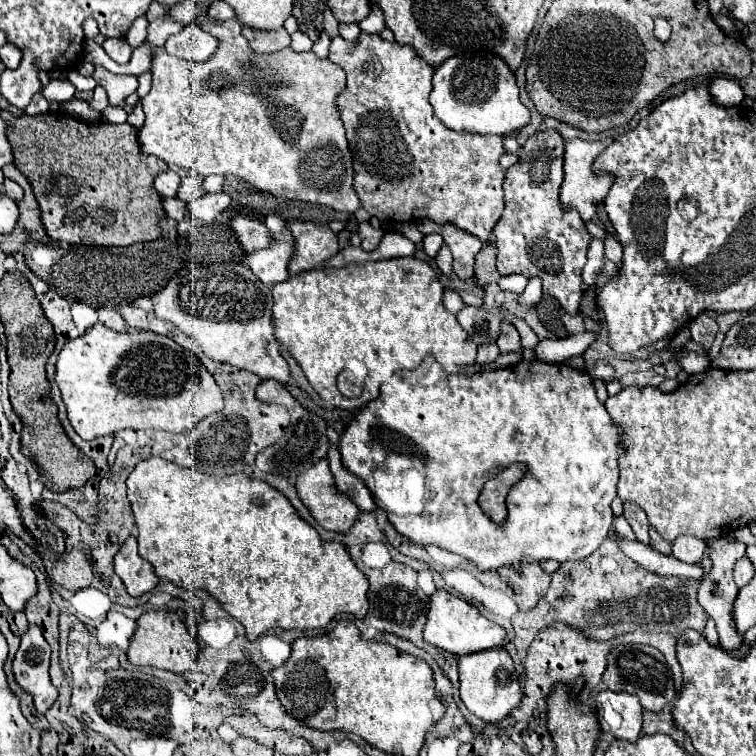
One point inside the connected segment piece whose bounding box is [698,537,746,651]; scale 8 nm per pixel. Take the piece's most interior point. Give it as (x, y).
(716, 591)

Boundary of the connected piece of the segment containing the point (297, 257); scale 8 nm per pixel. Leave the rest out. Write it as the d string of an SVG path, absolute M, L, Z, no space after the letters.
M290 219L286 221L286 229L294 237L294 253L288 267L290 275L322 267L336 253L336 233L328 225Z

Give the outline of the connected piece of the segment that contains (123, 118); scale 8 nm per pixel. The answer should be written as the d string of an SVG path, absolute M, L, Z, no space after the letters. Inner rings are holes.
M109 105L102 112L102 119L112 124L122 124L127 121L128 113L122 107L114 107Z

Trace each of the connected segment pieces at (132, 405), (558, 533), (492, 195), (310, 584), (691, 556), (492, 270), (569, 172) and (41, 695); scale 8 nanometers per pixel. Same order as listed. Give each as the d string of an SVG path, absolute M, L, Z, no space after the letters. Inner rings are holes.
M94 323L88 333L70 341L60 351L54 379L62 393L68 419L82 439L114 435L120 429L158 429L168 433L188 433L196 427L198 421L222 411L224 407L222 391L216 385L214 377L184 347L164 335L142 333L136 329L132 329L130 333L116 333L102 323Z
M426 357L418 369L412 371L398 371L394 377L380 387L378 399L370 401L346 427L338 441L338 451L342 455L342 465L346 471L356 475L366 483L374 503L384 509L388 515L388 521L396 527L398 533L402 533L408 541L416 545L436 545L440 549L452 551L462 555L464 559L472 561L480 571L496 571L502 565L510 565L524 559L556 559L556 561L568 561L568 559L584 559L590 555L606 537L612 525L612 509L610 503L616 497L616 483L618 483L618 455L622 453L622 447L618 447L618 429L614 427L606 407L598 401L592 379L586 377L582 371L572 369L562 363L544 363L544 361L520 361L514 367L486 371L486 373L468 373L468 375L450 375L442 371L438 361L434 357ZM522 463L526 465L526 473L522 479L510 487L510 493L506 497L506 509L508 517L504 523L494 523L478 505L478 495L484 487L484 483L492 477L496 477L502 469Z
M360 33L354 43L334 37L328 59L340 65L346 73L346 87L342 95L338 95L336 105L352 151L354 189L364 209L380 221L390 223L416 223L424 217L436 223L450 223L486 243L504 211L502 183L506 171L498 163L500 155L504 153L502 137L466 135L450 131L446 125L442 125L428 103L434 69L408 45L388 43L378 35L366 33Z
M150 457L130 473L128 499L138 525L138 543L136 537L124 541L114 555L114 571L132 597L152 591L158 585L158 577L188 591L204 589L244 625L250 641L256 641L270 629L320 629L338 613L352 613L356 619L366 615L368 579L358 571L346 547L336 541L322 541L316 529L298 517L290 501L266 481L242 473L210 477L168 463L162 457Z
M678 537L674 543L672 543L672 555L680 561L686 561L686 563L696 563L704 557L704 549L706 549L706 543L700 541L700 539L694 539L694 537Z
M494 243L486 245L486 247L476 255L474 279L476 279L478 287L486 287L486 285L490 285L490 283L498 283L500 275L498 275L498 271L496 271L496 263L494 263Z
M568 139L564 143L564 181L560 187L560 203L564 209L576 209L582 221L590 221L596 213L596 205L606 197L608 189L612 187L612 175L608 173L592 173L592 161L606 149L602 141L582 141L582 139Z
M30 625L28 631L20 637L20 647L12 659L12 673L16 683L34 697L34 707L40 713L46 713L58 689L50 683L50 645L46 643L40 627Z

